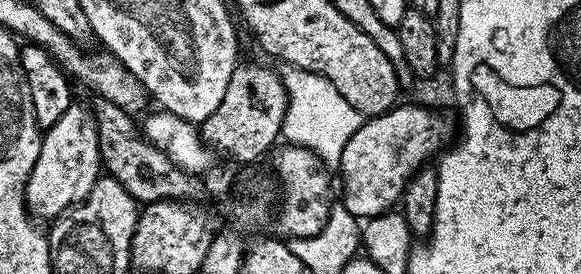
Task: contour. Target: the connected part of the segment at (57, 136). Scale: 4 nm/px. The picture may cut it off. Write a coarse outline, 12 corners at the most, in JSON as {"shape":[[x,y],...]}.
{"shape":[[73,103],[43,130],[24,192],[55,219],[101,175],[95,112]]}

